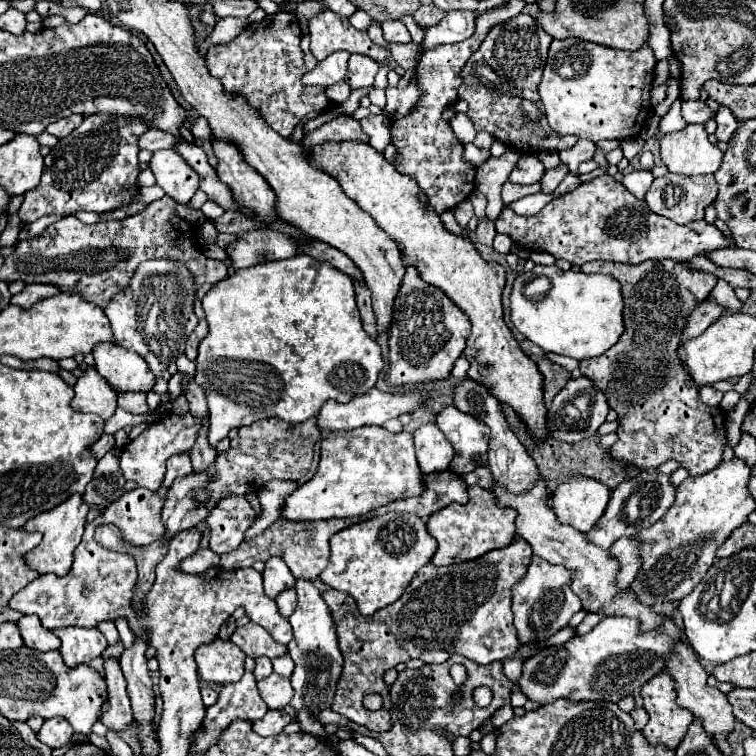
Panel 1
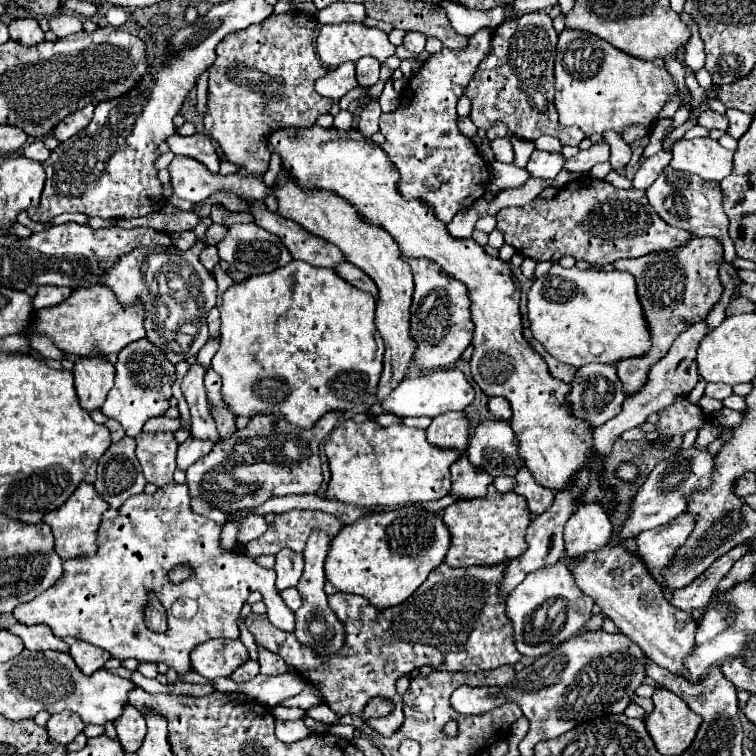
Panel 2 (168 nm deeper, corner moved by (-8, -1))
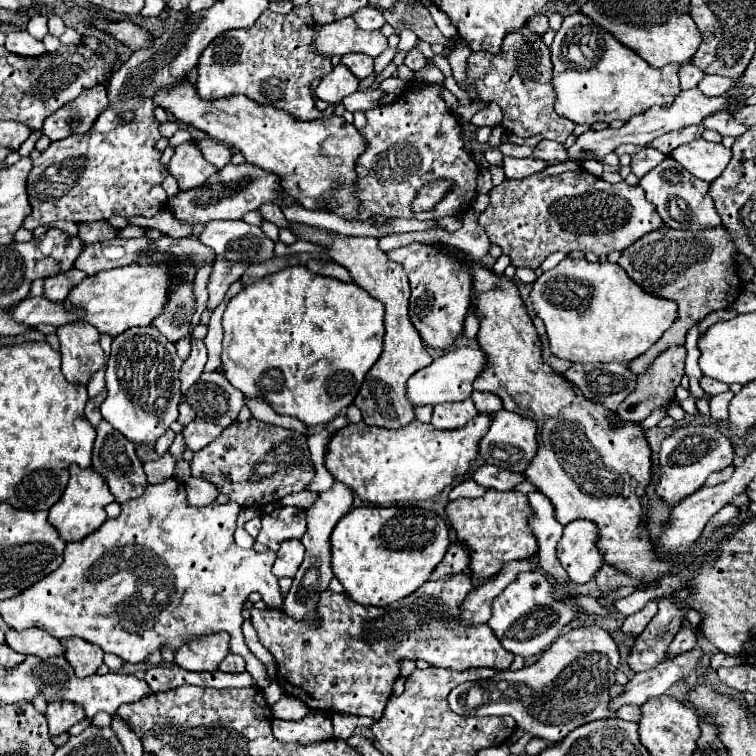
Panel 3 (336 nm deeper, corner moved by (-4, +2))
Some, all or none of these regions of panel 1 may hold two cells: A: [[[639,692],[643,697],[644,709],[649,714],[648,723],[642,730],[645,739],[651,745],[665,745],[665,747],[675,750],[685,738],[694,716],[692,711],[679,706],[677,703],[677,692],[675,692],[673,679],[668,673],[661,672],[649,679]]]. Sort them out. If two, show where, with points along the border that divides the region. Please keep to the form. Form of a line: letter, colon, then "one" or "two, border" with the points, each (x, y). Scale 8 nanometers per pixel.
A: one

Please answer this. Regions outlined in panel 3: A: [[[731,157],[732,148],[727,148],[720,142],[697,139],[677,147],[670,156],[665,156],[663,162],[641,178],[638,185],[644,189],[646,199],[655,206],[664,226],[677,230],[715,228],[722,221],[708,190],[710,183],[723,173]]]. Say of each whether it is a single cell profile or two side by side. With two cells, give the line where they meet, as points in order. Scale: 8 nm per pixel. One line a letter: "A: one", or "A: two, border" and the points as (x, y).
A: two, border (670, 157), (674, 158), (686, 170), (709, 183)

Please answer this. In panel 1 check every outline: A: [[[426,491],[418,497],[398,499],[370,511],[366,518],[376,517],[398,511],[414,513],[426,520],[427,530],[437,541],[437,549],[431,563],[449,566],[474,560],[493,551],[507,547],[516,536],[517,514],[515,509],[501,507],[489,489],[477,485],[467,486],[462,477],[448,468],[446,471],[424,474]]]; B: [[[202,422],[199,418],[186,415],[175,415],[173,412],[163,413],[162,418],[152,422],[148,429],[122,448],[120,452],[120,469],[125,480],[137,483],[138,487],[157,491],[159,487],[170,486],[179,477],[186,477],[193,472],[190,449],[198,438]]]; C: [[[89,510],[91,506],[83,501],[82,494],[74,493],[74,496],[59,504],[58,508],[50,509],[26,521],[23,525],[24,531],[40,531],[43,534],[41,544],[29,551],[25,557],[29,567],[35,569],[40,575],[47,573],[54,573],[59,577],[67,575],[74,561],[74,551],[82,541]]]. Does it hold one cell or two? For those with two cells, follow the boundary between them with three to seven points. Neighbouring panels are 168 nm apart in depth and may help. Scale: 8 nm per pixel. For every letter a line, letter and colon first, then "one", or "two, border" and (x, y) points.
A: two, border (468, 486), (467, 494), (469, 499), (465, 503), (451, 502), (435, 510), (426, 520)
B: two, border (189, 452), (176, 452), (165, 462), (162, 485)
C: one

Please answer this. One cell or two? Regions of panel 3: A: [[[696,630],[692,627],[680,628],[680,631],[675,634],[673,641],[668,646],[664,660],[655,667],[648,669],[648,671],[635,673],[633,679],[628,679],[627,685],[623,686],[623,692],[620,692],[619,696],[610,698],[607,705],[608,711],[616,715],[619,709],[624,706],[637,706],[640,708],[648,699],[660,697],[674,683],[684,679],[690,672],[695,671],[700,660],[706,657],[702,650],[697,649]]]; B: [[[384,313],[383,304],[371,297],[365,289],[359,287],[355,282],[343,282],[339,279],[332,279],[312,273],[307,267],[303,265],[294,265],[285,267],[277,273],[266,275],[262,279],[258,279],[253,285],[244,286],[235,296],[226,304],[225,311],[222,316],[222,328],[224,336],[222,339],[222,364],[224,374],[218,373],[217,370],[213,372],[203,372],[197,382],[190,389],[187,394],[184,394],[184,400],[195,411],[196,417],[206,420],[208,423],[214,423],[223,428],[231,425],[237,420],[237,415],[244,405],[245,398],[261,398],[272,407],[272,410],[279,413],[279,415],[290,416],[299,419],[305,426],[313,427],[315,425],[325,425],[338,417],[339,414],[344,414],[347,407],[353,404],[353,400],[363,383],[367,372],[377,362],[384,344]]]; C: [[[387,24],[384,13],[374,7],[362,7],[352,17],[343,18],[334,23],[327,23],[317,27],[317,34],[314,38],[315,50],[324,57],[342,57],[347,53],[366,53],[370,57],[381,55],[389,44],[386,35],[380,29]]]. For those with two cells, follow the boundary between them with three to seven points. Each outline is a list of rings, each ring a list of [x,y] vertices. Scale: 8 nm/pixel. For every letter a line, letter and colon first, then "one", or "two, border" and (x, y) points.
A: two, border (696, 649), (694, 648), (664, 659)
B: two, border (224, 374), (234, 386), (246, 397)
C: two, border (352, 17), (365, 30), (379, 30)

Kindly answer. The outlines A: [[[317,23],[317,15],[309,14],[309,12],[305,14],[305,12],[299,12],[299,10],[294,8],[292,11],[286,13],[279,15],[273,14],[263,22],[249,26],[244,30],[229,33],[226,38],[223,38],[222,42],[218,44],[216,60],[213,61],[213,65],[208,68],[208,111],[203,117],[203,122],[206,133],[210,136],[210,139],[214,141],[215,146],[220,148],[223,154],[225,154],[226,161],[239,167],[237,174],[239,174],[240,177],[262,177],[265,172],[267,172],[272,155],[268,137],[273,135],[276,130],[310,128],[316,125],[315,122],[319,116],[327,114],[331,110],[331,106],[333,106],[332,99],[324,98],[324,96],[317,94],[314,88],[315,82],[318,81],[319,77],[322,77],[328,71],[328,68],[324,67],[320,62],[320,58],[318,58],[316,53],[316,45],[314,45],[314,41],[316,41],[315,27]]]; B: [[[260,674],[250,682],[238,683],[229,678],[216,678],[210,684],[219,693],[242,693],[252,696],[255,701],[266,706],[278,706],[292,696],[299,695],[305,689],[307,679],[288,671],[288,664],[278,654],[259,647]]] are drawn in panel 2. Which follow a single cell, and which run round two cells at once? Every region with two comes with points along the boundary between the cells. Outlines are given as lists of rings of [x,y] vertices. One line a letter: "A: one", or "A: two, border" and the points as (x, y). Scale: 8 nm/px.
A: one
B: two, border (288, 671), (277, 675), (264, 675), (260, 673)

